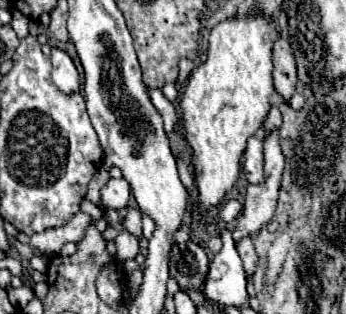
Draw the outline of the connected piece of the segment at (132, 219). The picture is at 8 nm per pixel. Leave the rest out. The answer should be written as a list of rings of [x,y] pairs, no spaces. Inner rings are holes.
[[[128,209],[124,215],[124,223],[122,223],[124,231],[132,233],[134,237],[142,235],[142,215],[138,209]]]

